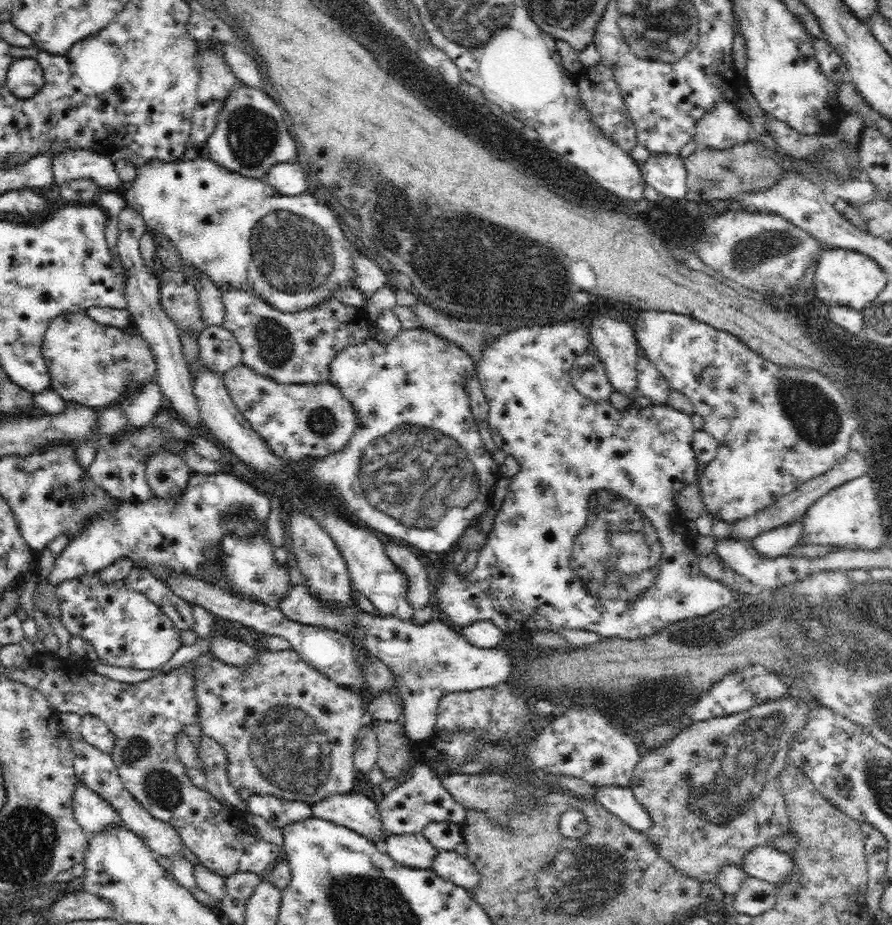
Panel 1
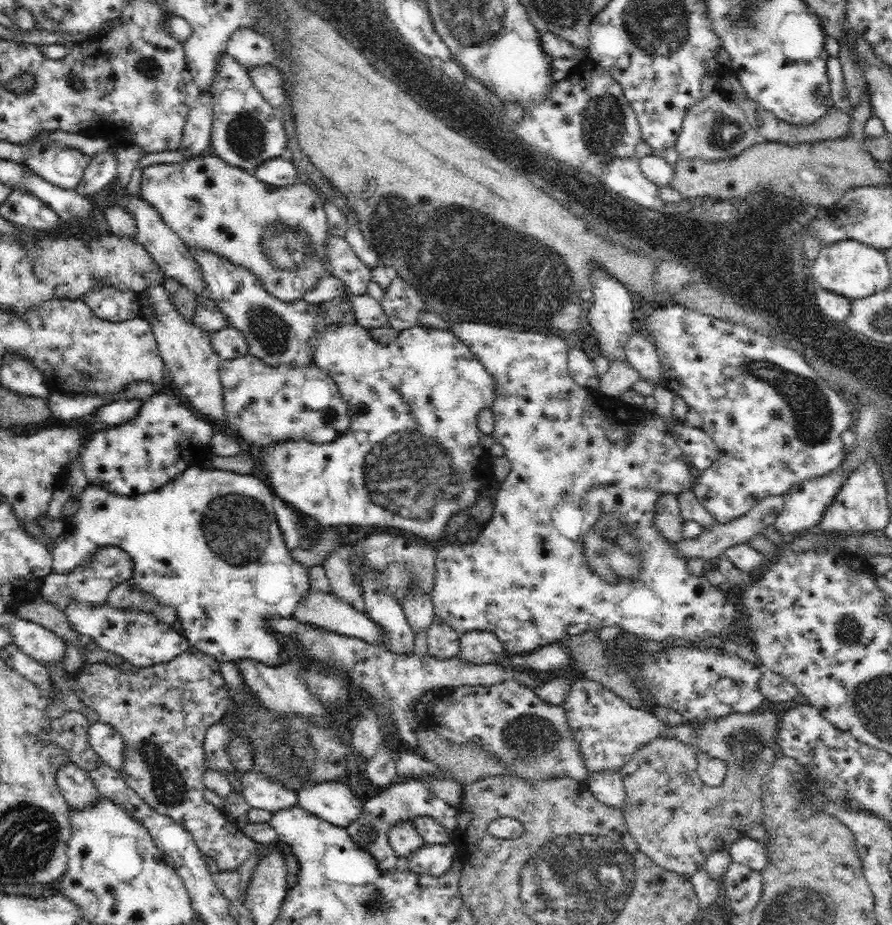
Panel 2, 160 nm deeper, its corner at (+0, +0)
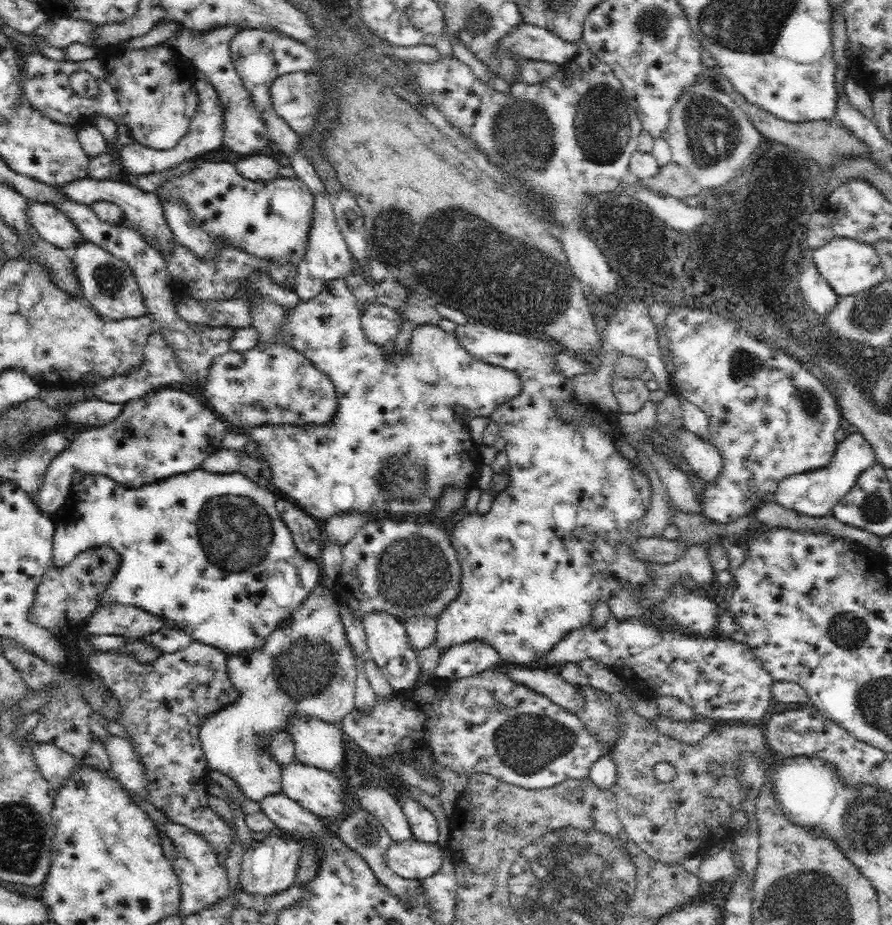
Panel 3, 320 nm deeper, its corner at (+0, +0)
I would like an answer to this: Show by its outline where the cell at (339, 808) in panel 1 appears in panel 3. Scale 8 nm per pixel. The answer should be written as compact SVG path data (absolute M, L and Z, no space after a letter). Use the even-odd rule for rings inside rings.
M298 760L282 768L282 791L318 817L336 818L344 810L344 792L337 772L304 765Z

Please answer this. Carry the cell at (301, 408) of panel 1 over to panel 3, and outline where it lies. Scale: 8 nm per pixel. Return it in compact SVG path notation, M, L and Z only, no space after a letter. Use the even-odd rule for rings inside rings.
M258 343L248 352L230 350L218 356L208 373L203 395L222 420L246 432L264 425L328 424L336 412L336 389L331 378L288 343Z

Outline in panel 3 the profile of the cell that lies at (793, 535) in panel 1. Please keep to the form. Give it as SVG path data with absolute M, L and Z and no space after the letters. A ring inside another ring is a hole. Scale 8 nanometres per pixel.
M860 431L850 433L837 444L830 462L824 468L783 478L774 492L775 501L780 506L800 514L813 517L826 516L831 514L833 507L850 492L850 489L856 484L858 476L876 462L875 450L864 435Z

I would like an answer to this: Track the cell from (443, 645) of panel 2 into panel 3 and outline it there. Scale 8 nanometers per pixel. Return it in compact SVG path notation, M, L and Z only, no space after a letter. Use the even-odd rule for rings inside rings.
M435 642L426 650L418 652L421 672L429 674L428 680L417 683L406 690L393 689L390 700L377 697L370 712L352 710L340 723L346 733L359 747L373 758L387 757L395 751L396 744L406 738L426 742L436 763L458 775L485 773L516 787L528 789L550 788L567 779L581 780L589 776L590 768L603 755L605 748L581 723L576 713L554 704L547 696L516 683L502 669L494 665L478 674L463 679L442 679L434 674L444 649Z

